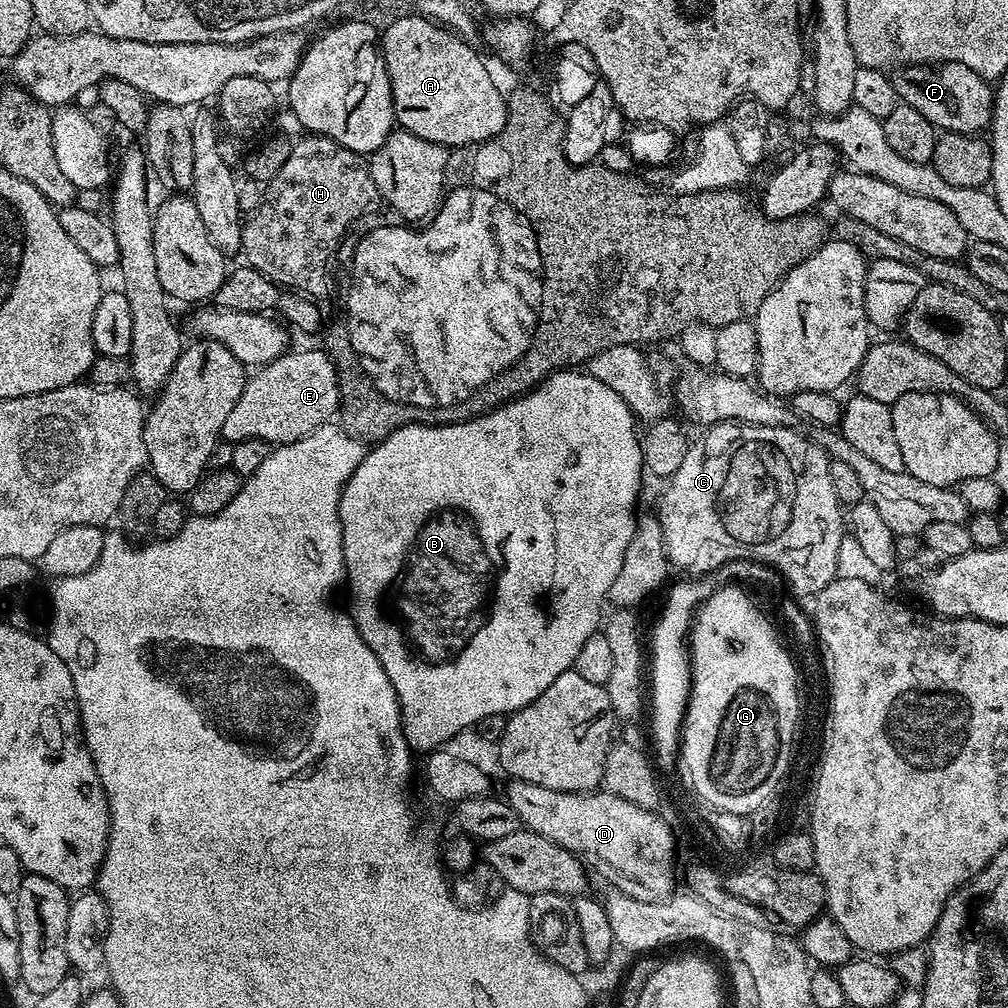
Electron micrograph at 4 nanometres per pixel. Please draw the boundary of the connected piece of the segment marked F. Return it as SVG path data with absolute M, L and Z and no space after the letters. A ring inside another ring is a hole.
M945 60L935 66L908 66L897 72L900 73L892 76L892 85L901 101L914 106L941 133L961 132L971 136L983 133L983 128L985 131L991 125L993 85L970 70L970 66Z

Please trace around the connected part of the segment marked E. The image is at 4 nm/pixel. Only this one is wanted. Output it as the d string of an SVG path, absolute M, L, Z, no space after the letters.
M289 350L253 371L256 373L245 379L242 398L234 402L234 410L230 410L226 422L222 422L221 437L233 444L243 440L265 440L270 446L279 446L298 442L298 438L329 423L340 406L340 384L336 365L327 351L319 350Z

